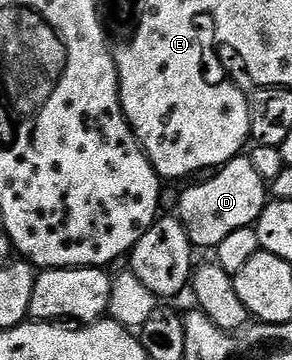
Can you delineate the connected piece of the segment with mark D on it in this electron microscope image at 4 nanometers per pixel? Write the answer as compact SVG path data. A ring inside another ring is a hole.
M249 157L230 159L225 166L203 178L195 181L200 183L195 183L180 193L177 218L182 221L185 233L196 248L213 249L218 243L225 241L229 233L255 226L261 213L267 208L269 187L261 173L253 169L253 161Z

